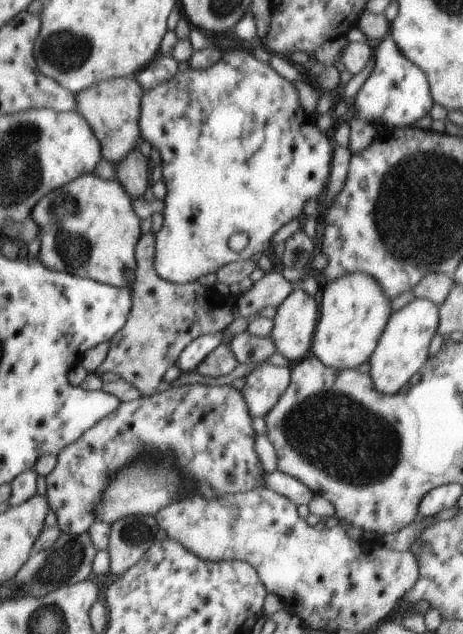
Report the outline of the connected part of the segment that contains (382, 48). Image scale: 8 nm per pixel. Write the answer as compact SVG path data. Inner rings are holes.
M387 35L373 53L375 63L369 77L356 93L354 107L357 115L365 118L371 125L372 121L381 121L385 128L411 126L421 117L425 117L433 107L433 98L424 71L397 47L393 39Z

